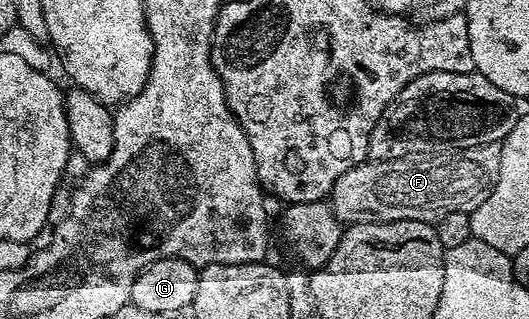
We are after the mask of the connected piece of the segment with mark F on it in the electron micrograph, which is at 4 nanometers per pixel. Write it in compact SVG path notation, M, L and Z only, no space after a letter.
M499 144L447 153L395 157L392 161L366 160L334 183L330 204L342 223L382 223L420 220L435 223L451 213L472 214L494 191L500 166Z

